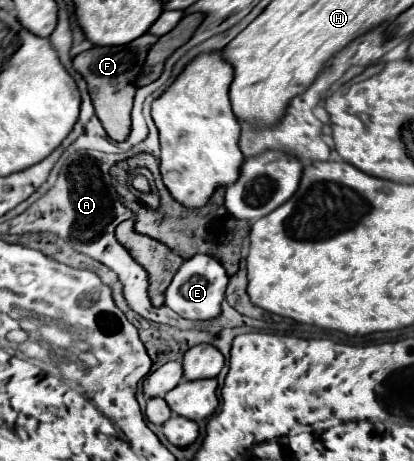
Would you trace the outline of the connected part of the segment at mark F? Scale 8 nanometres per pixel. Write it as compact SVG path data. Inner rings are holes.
M146 34L124 46L96 46L74 58L74 68L88 82L96 116L114 142L122 142L130 134L130 110L136 94L134 76L138 76L138 68L142 68L142 60L146 60L146 52L150 52L150 44L154 44L154 40L158 40L154 34Z

